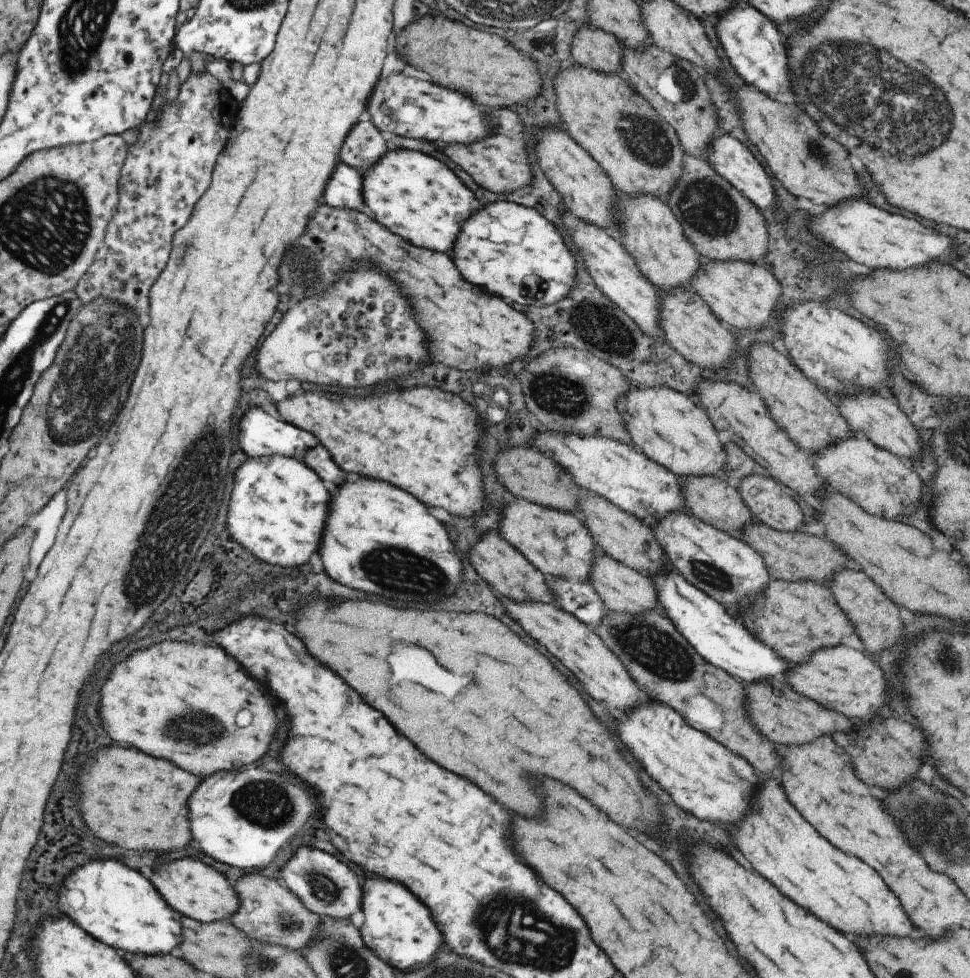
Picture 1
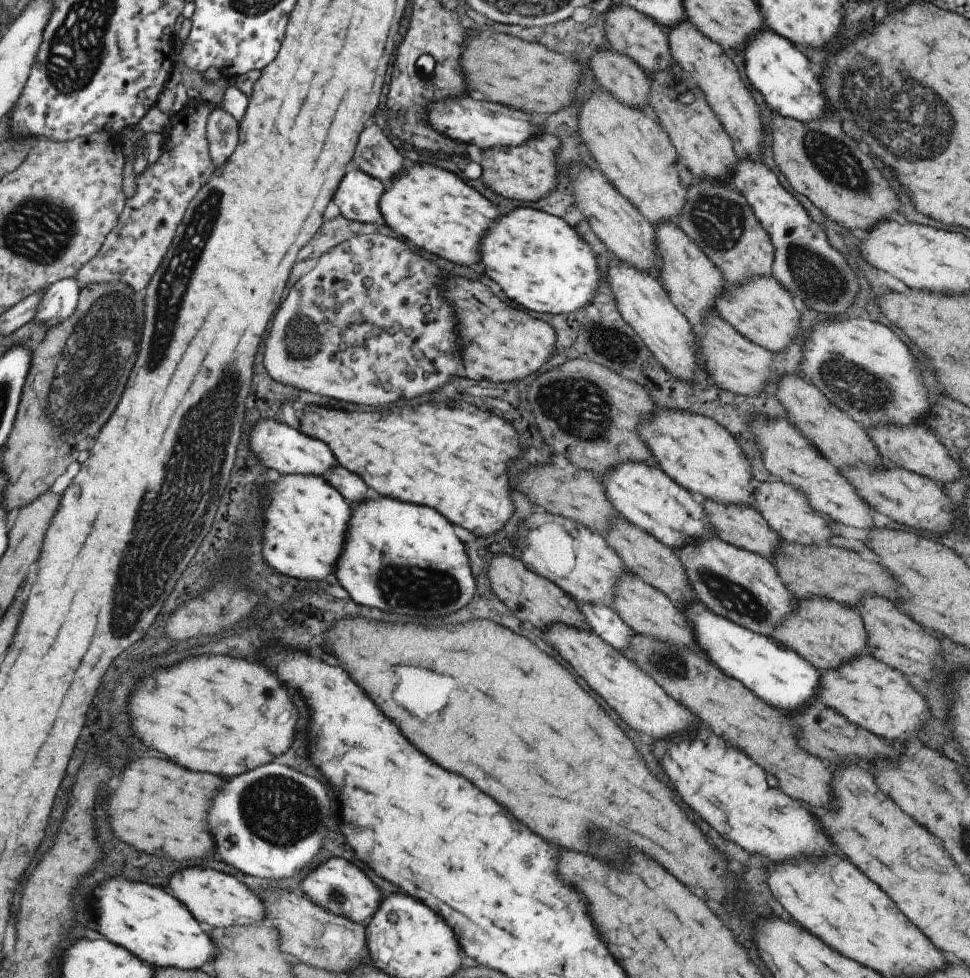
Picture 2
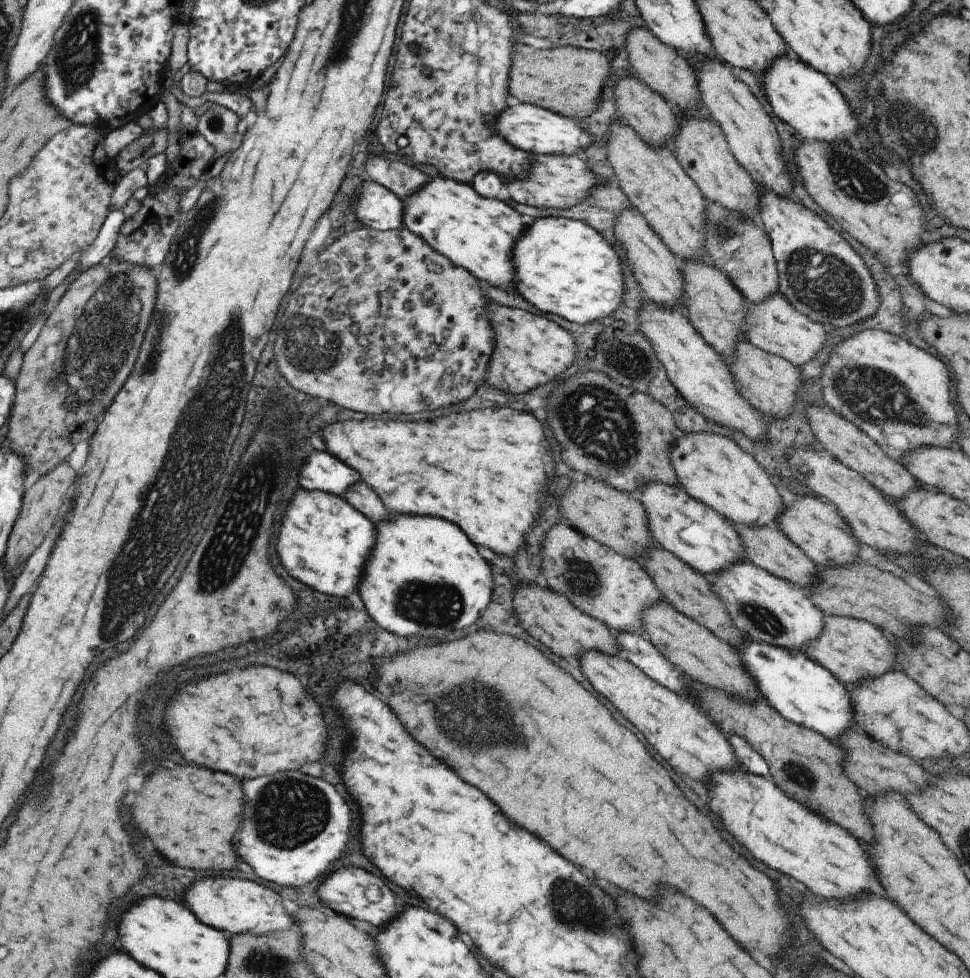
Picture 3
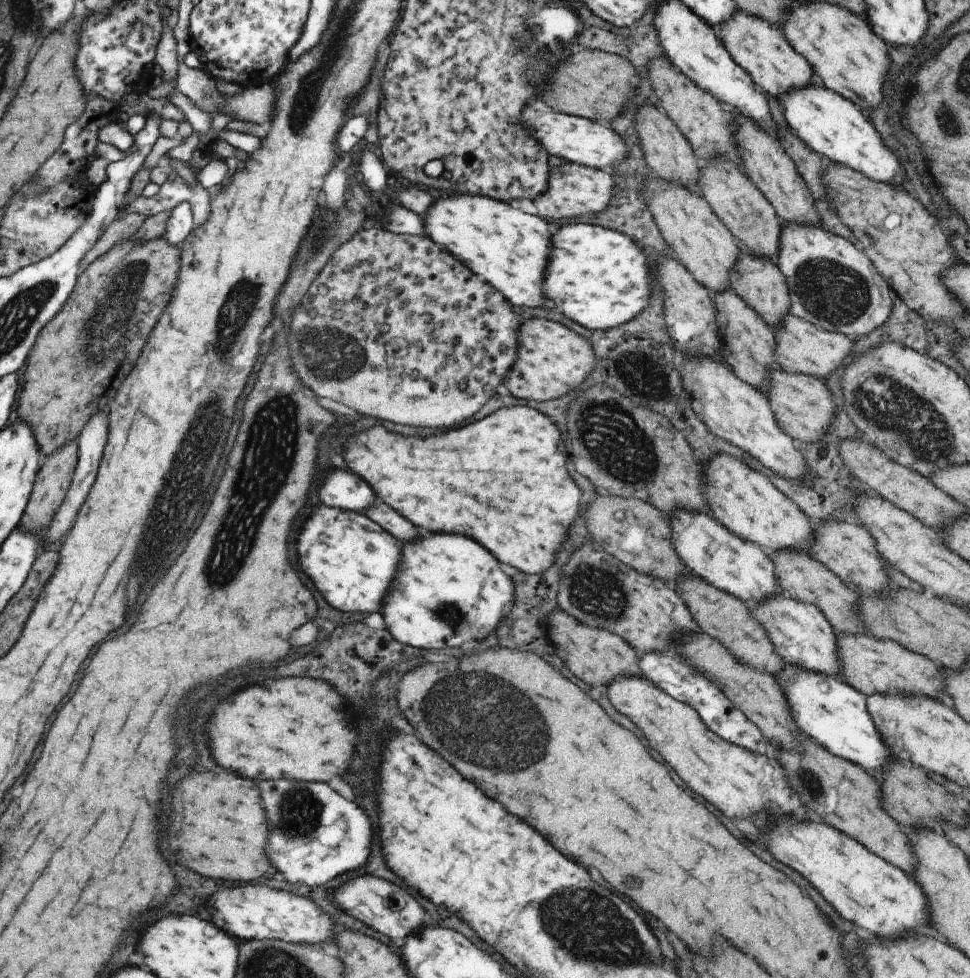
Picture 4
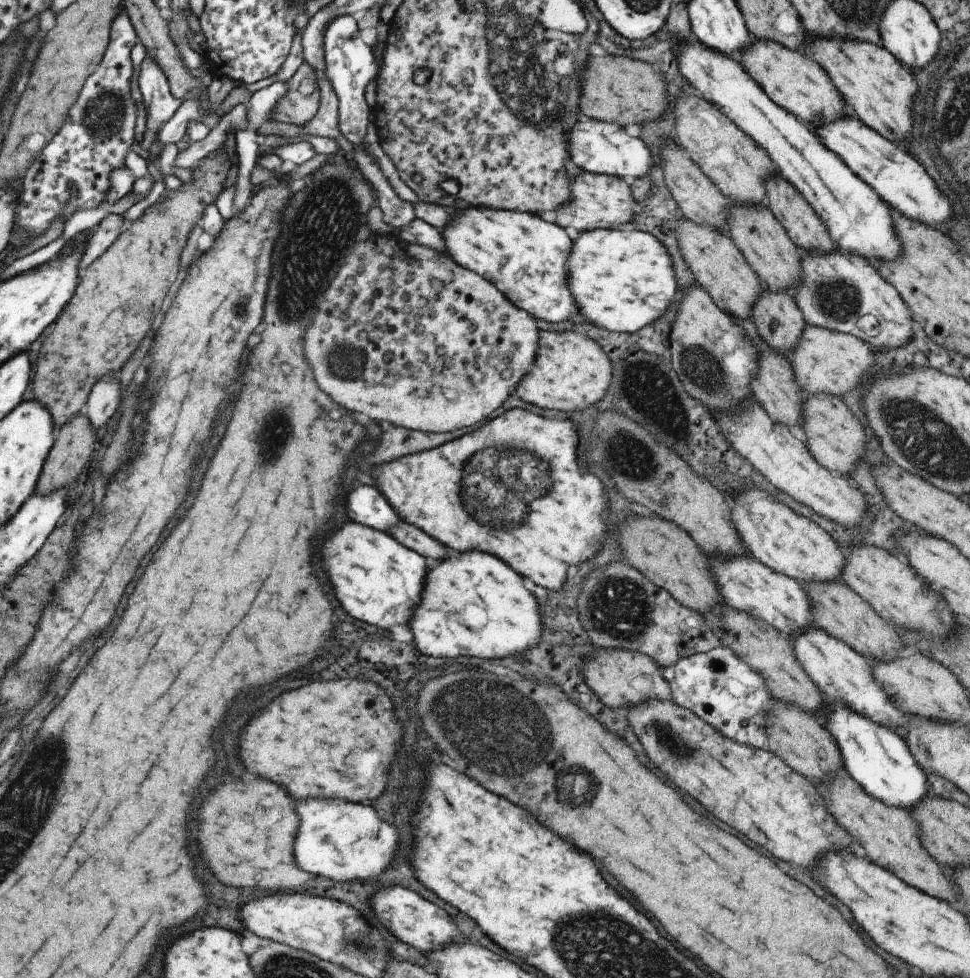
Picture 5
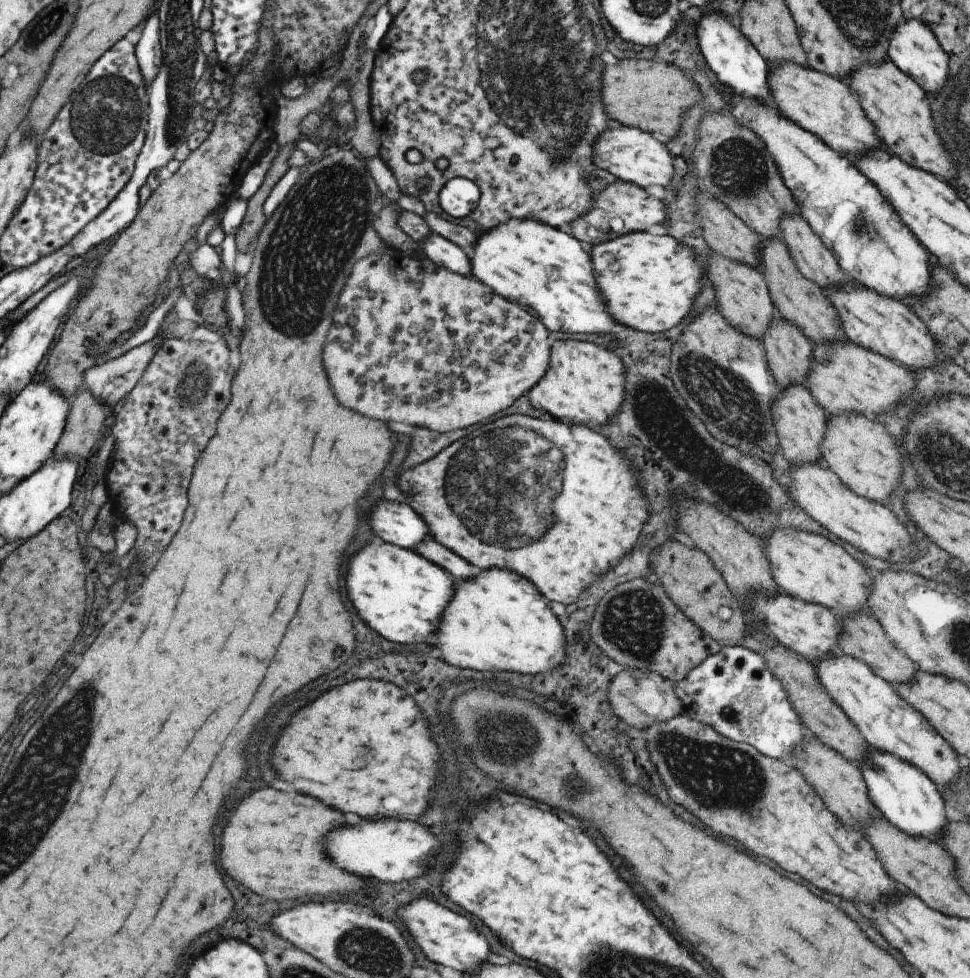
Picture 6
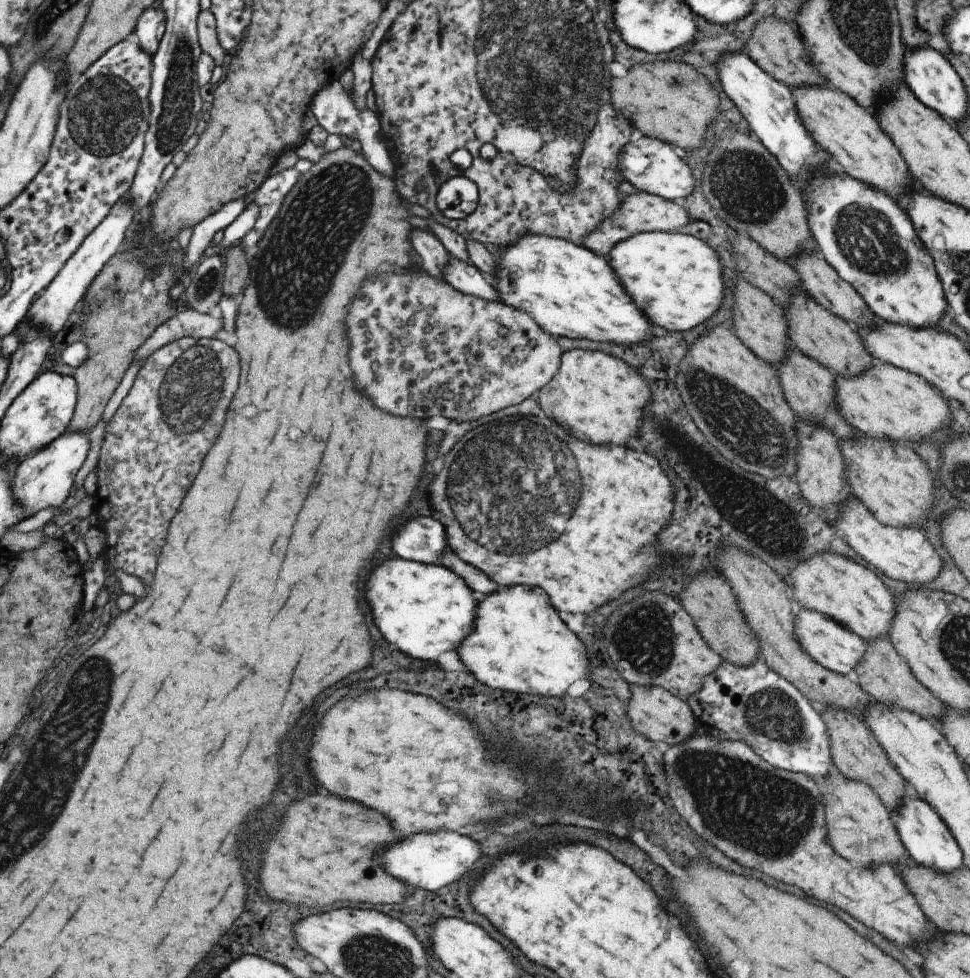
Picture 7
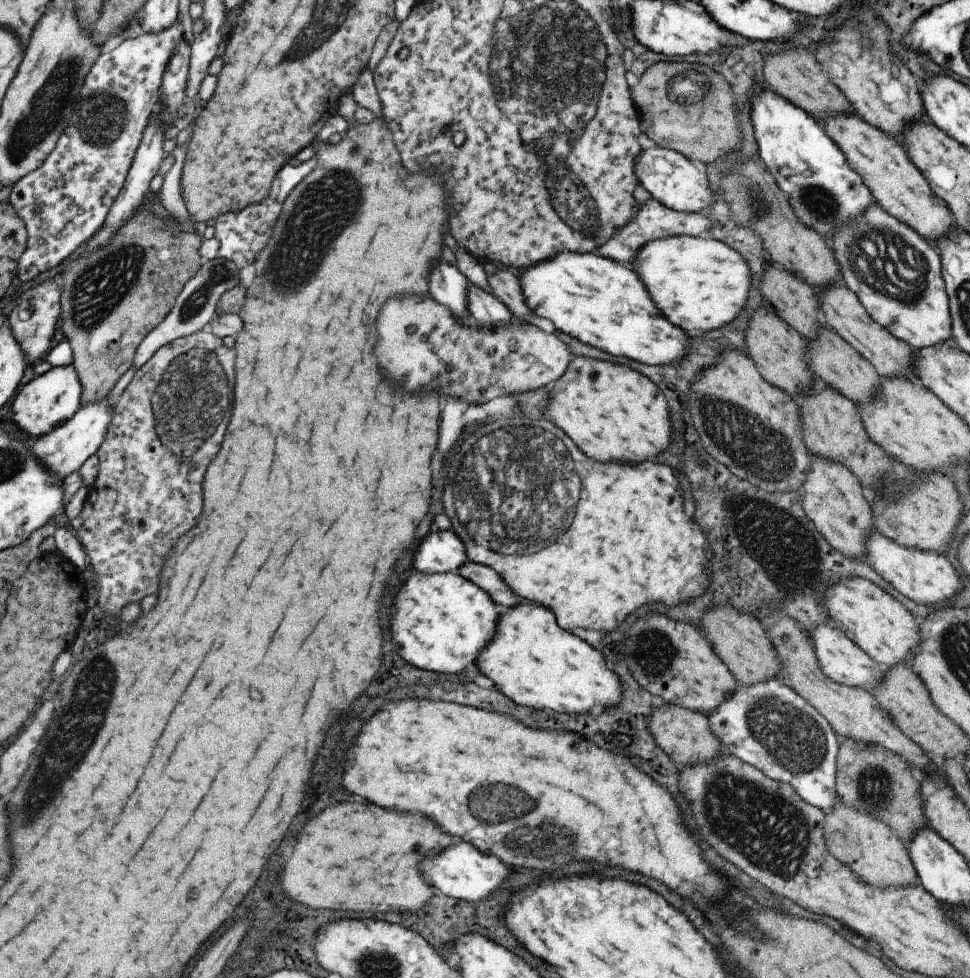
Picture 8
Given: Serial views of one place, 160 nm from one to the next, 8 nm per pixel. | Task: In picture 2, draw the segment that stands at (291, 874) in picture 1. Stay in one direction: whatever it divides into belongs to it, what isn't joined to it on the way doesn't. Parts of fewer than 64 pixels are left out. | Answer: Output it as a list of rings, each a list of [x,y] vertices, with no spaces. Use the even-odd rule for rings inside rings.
[[[343,858],[323,860],[302,879],[300,885],[302,894],[313,904],[360,925],[365,924],[378,907],[379,890],[371,884],[371,880],[359,868],[355,868]]]

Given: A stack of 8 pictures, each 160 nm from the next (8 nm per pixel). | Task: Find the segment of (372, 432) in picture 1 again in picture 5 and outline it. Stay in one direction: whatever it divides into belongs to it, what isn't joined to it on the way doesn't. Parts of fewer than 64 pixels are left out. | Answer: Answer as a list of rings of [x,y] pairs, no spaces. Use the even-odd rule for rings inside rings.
[[[513,408],[498,414],[497,418],[485,422],[473,432],[467,432],[461,438],[445,442],[443,446],[379,464],[373,468],[371,476],[373,484],[391,504],[391,508],[397,510],[397,516],[401,520],[417,526],[431,538],[435,536],[435,540],[450,551],[460,553],[475,549],[486,552],[502,560],[518,575],[529,578],[537,586],[556,591],[577,563],[588,559],[602,547],[608,530],[612,529],[606,524],[605,514],[608,508],[605,505],[601,482],[584,466],[580,467],[577,464],[578,440],[574,424],[569,419],[537,416],[529,410]],[[493,444],[511,444],[513,448],[521,450],[505,446],[487,448]],[[469,456],[473,458],[467,462],[463,470],[463,462]],[[459,480],[461,480],[461,498],[465,500],[465,510],[473,514],[473,518],[461,506]],[[479,522],[485,522],[485,526]],[[487,524],[493,530],[489,530]]]

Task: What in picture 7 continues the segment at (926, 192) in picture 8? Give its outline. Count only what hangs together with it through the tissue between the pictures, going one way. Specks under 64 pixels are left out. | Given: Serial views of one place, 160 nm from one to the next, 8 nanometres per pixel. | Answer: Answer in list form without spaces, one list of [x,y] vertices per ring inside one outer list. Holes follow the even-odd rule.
[[[800,84],[790,90],[796,113],[803,128],[825,154],[837,162],[845,174],[861,182],[885,190],[897,198],[909,184],[911,176],[891,139],[881,130],[872,111],[859,106],[848,94],[831,86]]]

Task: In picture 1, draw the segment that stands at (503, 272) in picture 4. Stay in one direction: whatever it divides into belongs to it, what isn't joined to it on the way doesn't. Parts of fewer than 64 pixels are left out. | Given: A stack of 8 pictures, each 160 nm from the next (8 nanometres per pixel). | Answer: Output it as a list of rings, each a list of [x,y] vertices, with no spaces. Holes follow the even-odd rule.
[[[387,149],[361,176],[362,202],[371,210],[375,222],[416,247],[427,250],[440,253],[450,250],[460,224],[482,205],[449,168],[419,151]]]

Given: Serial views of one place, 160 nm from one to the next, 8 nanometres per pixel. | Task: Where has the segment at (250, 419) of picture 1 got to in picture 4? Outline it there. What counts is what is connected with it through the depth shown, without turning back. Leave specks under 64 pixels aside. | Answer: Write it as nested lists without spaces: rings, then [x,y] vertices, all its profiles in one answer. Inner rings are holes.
[[[331,470],[323,484],[317,490],[319,502],[325,506],[335,506],[341,510],[361,512],[365,506],[371,506],[373,492],[371,488],[349,470]]]

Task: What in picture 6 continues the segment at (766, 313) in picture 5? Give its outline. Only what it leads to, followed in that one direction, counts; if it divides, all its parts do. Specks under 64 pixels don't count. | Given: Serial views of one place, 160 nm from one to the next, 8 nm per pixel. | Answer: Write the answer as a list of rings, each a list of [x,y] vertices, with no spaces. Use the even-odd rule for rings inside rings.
[[[774,315],[760,340],[776,385],[780,389],[791,383],[805,385],[812,361],[813,344],[801,330],[793,323]]]

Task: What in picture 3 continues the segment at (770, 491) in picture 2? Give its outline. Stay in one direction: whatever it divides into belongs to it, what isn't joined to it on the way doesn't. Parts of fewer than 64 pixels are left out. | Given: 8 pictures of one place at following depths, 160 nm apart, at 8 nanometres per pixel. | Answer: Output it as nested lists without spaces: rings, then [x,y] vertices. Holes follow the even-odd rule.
[[[797,495],[797,498],[776,516],[775,525],[816,566],[840,567],[851,564],[853,554],[857,556],[855,538],[844,519],[833,505],[821,502],[813,495]]]

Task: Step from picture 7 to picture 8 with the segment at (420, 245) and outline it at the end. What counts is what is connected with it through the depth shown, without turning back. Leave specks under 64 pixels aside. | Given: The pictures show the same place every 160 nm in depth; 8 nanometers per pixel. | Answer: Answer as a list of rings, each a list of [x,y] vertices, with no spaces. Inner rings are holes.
[[[445,262],[433,264],[429,272],[429,294],[437,304],[449,308],[449,314],[457,322],[465,322],[469,318],[467,312],[467,280],[459,274],[455,266]]]

